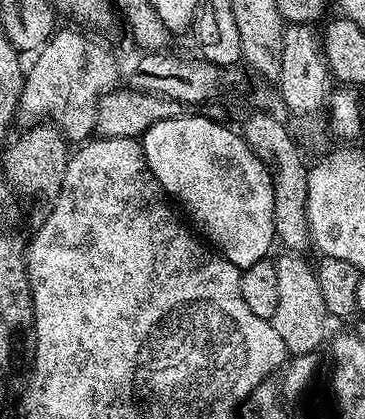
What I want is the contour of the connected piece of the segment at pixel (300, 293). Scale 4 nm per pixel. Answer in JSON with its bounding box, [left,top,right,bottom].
[273,251,331,354]

